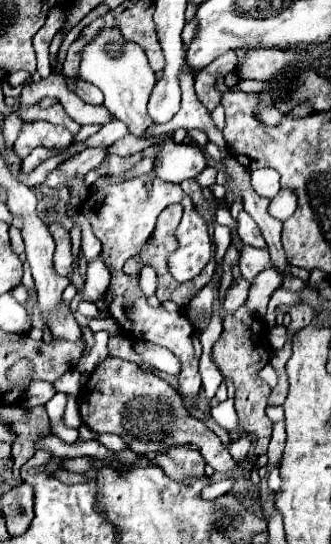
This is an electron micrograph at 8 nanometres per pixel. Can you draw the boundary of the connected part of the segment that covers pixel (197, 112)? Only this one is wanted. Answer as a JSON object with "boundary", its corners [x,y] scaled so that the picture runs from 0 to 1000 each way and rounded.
{"boundary":[[[547,123],[547,138],[541,138],[541,154],[547,164],[547,193],[541,206],[523,219],[498,228],[462,228],[444,237],[450,248],[489,248],[505,241],[529,241],[538,235],[562,239],[613,237],[625,244],[625,252],[637,252],[644,263],[656,263],[674,278],[686,278],[680,270],[680,256],[668,248],[668,241],[656,241],[644,233],[644,222],[631,215],[631,208],[619,204],[619,197],[595,186],[589,167],[583,167],[583,142],[589,134],[571,131],[571,123]]]}

